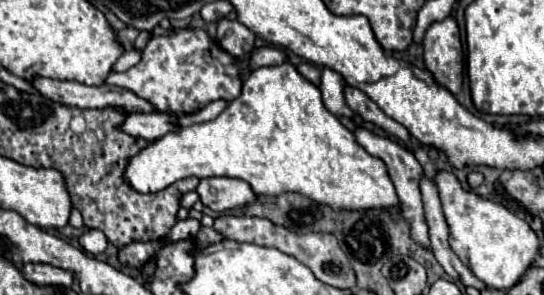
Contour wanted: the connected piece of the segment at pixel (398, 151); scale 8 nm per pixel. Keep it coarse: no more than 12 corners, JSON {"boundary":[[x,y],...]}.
{"boundary":[[356,127],[356,139],[386,163],[414,241],[430,249],[414,153]]}

